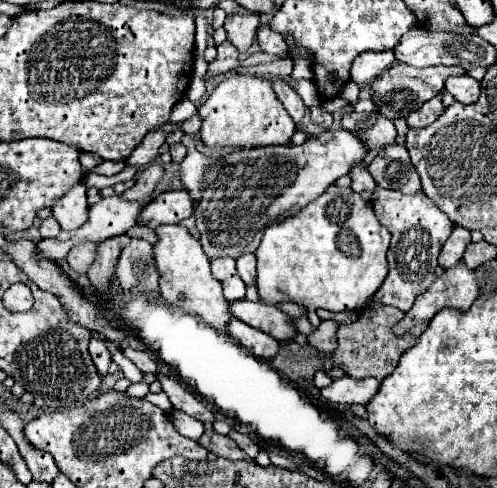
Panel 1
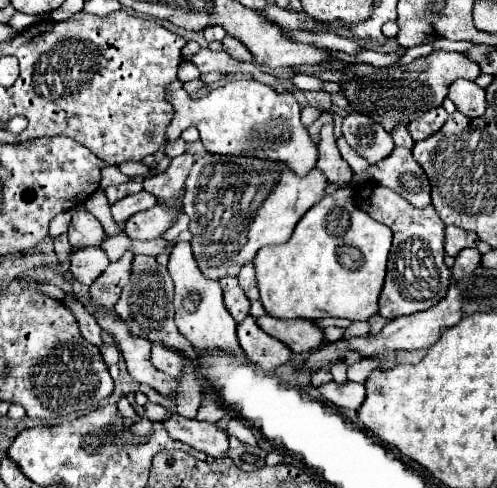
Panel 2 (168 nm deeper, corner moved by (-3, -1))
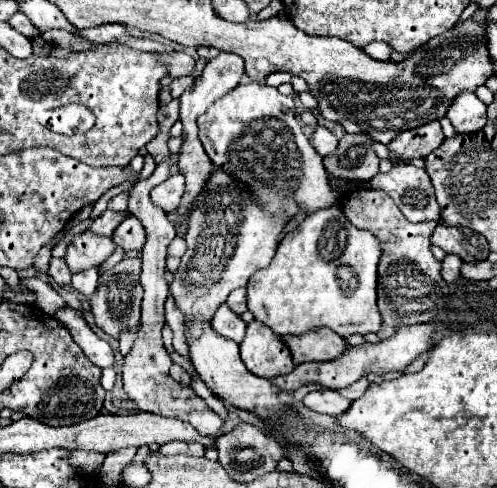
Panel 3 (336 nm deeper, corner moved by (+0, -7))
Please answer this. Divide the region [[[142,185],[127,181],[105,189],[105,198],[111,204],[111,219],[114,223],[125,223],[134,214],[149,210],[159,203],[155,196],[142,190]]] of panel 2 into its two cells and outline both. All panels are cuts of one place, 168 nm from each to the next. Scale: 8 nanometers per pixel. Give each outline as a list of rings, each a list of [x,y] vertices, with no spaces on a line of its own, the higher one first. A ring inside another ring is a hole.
[[[127,181],[118,186],[109,186],[109,188],[105,189],[105,198],[108,199],[109,204],[112,205],[129,194],[142,191],[142,185],[143,184],[138,184],[138,182]]]
[[[145,190],[129,194],[111,205],[111,219],[117,224],[125,223],[134,214],[149,210],[157,203],[159,203],[159,200],[152,194],[145,192]]]

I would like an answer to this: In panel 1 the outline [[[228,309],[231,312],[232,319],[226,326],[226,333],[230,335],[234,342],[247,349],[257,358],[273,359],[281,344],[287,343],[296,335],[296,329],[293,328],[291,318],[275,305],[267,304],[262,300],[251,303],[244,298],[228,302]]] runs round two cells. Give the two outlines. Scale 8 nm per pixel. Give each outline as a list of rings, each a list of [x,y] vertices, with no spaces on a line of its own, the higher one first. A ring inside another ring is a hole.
[[[244,298],[228,302],[228,309],[232,318],[239,319],[254,329],[260,329],[282,344],[296,335],[291,318],[275,305],[262,300],[251,303]]]
[[[235,318],[230,319],[228,326],[226,326],[226,333],[239,346],[263,360],[273,359],[282,344],[260,329],[254,329]]]

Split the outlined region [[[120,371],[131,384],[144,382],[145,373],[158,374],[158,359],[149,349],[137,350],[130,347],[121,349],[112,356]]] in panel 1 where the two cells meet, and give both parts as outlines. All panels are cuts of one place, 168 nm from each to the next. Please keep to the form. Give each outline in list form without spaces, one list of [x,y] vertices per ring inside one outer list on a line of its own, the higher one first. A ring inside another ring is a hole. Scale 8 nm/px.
[[[130,347],[121,349],[123,355],[127,360],[132,361],[135,366],[145,373],[158,374],[158,359],[149,349],[148,350],[137,350]]]
[[[122,350],[117,351],[117,353],[112,356],[112,361],[119,365],[119,369],[123,373],[123,376],[129,379],[131,384],[144,382],[145,374],[141,372],[132,361],[127,360]]]

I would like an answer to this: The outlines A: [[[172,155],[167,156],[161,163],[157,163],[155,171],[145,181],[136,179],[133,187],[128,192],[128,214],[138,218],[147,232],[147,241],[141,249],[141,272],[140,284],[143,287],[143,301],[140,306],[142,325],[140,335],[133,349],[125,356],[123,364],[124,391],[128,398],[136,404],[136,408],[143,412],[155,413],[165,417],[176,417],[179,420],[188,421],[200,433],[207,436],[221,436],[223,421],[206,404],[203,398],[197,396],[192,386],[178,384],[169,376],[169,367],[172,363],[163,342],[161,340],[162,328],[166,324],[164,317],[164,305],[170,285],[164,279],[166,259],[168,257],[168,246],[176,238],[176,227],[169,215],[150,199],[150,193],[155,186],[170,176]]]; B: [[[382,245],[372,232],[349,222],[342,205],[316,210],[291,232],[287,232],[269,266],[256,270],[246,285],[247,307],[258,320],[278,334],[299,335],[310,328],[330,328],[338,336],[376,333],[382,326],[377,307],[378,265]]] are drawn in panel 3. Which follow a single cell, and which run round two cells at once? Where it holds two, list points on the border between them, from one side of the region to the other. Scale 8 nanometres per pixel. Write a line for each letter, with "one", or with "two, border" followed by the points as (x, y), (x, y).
A: one
B: one

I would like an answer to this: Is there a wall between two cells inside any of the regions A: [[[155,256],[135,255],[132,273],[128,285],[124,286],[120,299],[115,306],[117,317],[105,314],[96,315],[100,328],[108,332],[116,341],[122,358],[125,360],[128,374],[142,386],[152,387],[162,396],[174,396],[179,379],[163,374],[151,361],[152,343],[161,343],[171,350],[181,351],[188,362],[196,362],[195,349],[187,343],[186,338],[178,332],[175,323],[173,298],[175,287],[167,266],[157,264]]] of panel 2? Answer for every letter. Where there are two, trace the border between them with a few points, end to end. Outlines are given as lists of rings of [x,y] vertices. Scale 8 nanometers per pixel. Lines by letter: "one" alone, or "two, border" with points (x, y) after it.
A: two, border (117, 317), (133, 335), (144, 337), (151, 343)

